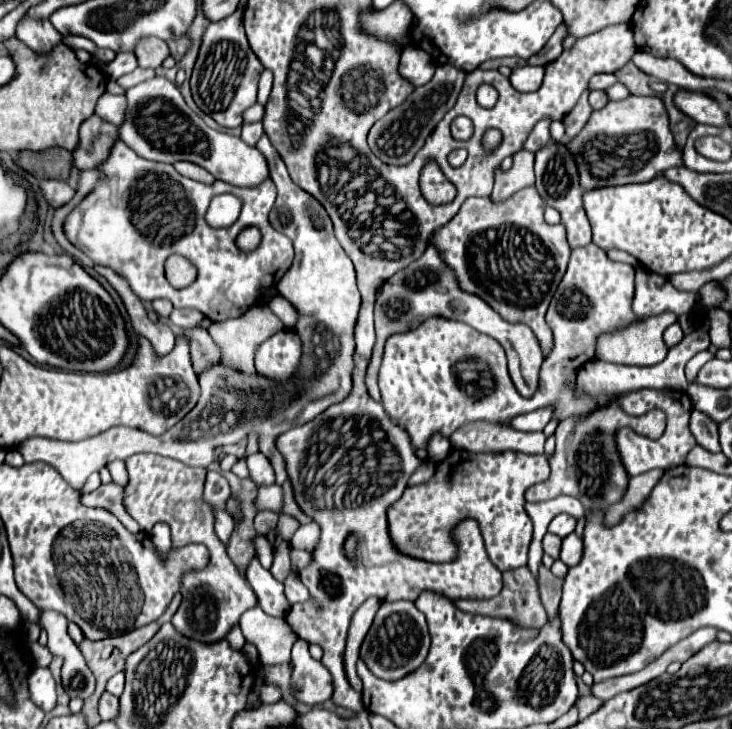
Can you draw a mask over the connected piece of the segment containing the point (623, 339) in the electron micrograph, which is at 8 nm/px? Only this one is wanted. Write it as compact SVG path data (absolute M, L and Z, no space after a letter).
M664 312L658 316L652 316L640 324L634 324L630 328L626 328L624 332L614 332L608 334L604 338L600 338L598 342L598 360L608 360L608 362L618 362L618 364L632 364L632 366L652 366L664 360L668 346L662 340L662 332L676 322L676 314Z

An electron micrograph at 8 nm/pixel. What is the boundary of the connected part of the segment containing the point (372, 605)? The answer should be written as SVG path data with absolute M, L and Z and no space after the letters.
M370 598L368 602L364 602L352 614L352 622L350 622L350 628L348 628L348 640L346 640L346 650L344 650L344 672L348 676L350 686L356 692L362 692L362 680L358 678L356 668L354 668L356 660L358 660L358 650L360 650L360 644L362 644L368 628L372 626L372 620L374 620L374 614L376 614L378 606L380 606L378 598Z

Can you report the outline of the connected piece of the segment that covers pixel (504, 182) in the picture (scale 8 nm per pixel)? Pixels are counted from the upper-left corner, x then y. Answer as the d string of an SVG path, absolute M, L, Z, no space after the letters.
M520 150L518 154L512 156L512 168L498 170L494 172L494 190L492 198L494 200L504 200L506 196L512 196L512 192L518 192L520 188L534 186L534 158L530 152Z

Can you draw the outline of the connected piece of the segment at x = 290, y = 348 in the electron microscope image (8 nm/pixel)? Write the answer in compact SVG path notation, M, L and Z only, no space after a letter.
M292 330L268 338L256 352L256 370L276 382L288 380L300 362L300 338Z

